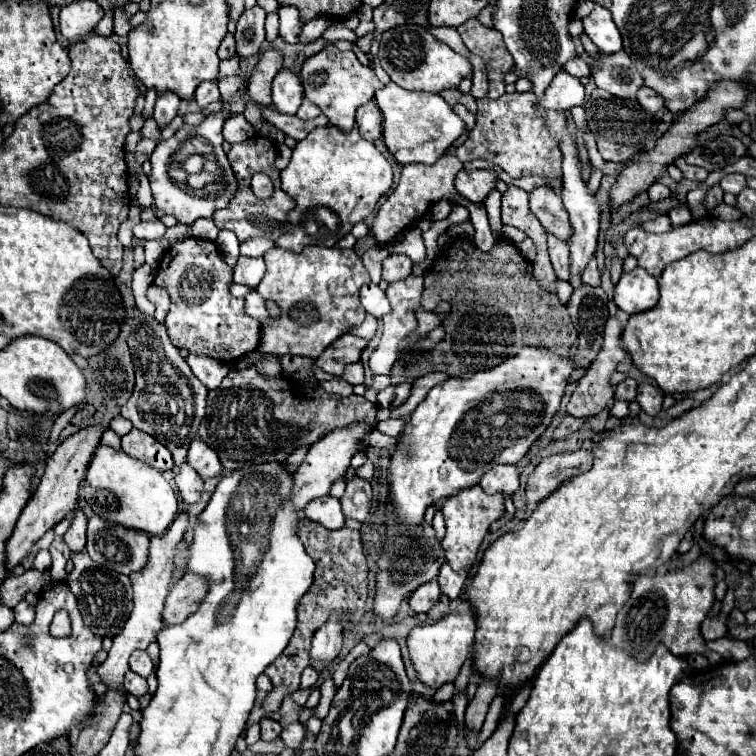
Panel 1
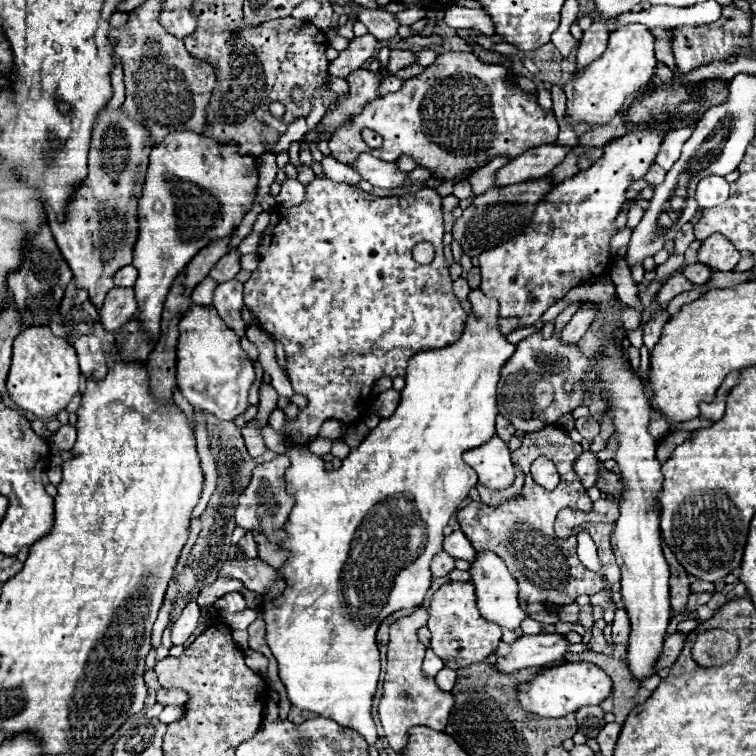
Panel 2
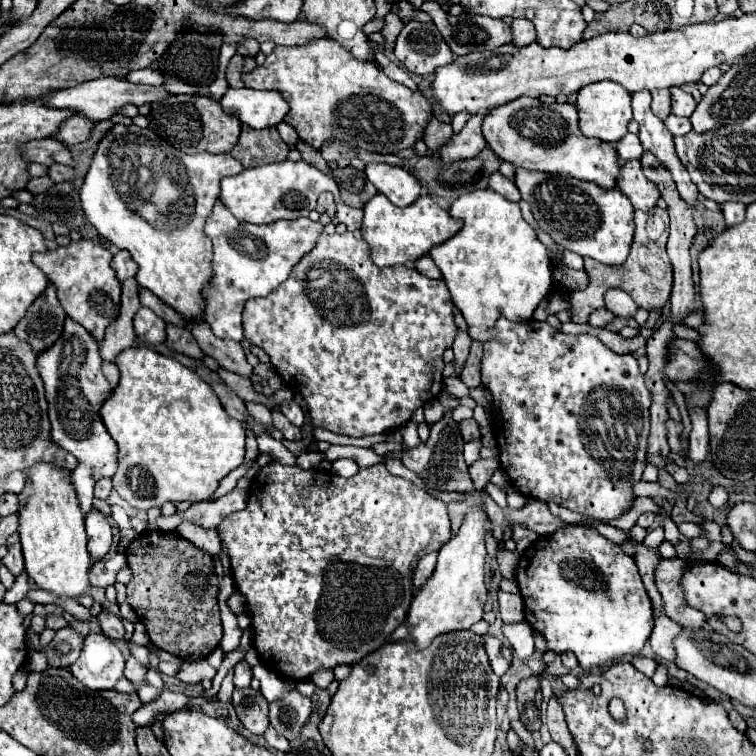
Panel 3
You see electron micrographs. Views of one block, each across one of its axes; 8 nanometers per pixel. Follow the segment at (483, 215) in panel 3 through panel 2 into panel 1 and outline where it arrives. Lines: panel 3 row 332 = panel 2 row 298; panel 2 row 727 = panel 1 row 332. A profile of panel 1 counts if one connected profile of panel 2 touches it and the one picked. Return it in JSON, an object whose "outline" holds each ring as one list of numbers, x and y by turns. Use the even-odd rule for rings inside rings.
{"outline":[[367,314,366,320,364,320,360,326,354,326,354,328,350,330,350,334,370,340,370,338,376,334,376,328,378,328,378,322,376,322,376,318,374,318,374,316,371,314]]}

